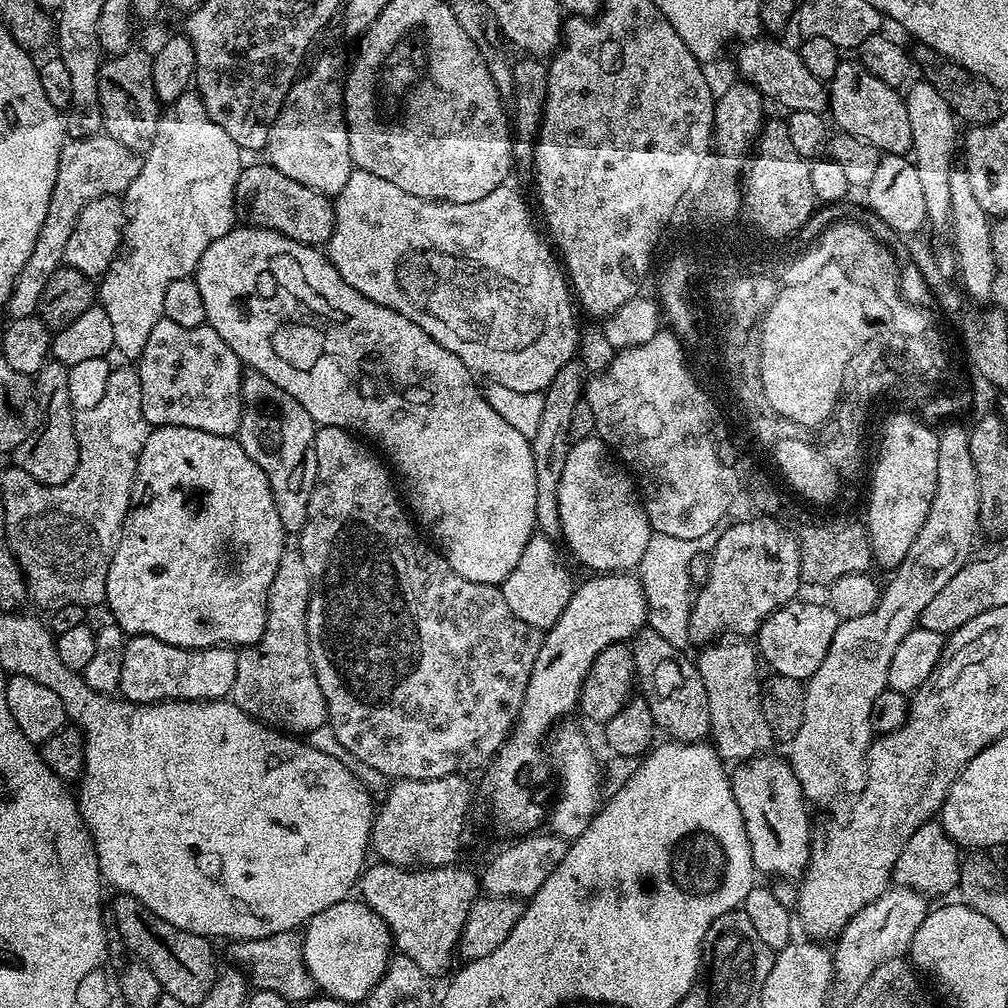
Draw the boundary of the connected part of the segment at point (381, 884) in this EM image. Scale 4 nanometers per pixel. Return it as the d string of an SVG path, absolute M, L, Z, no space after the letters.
M375 862L376 864L369 863L364 871L360 873L358 881L358 896L365 904L369 904L374 910L374 914L378 914L386 922L386 926L392 935L392 943L406 958L410 958L414 962L418 962L418 966L424 971L429 978L437 978L436 976L447 977L449 975L448 967L452 964L452 956L454 960L454 953L457 951L460 943L460 935L464 929L466 918L470 914L470 906L478 898L478 893L481 891L482 884L476 876L468 868L460 868L461 866L445 866L442 868L418 868L415 870L405 870L394 866L393 864L386 864L383 862Z

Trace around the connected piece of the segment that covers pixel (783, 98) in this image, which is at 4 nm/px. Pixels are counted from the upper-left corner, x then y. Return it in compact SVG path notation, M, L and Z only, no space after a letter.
M753 38L741 43L740 53L736 56L736 64L740 67L740 72L745 81L751 84L765 101L773 100L776 104L781 104L788 112L798 110L810 110L821 114L829 111L828 89L825 81L814 78L810 70L802 62L799 51L788 44L779 44L779 39Z

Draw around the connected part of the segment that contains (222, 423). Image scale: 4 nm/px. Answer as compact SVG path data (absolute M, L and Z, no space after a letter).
M160 319L138 361L142 382L142 414L152 428L190 426L210 434L236 436L240 430L242 382L246 375L238 354L207 323L197 328Z

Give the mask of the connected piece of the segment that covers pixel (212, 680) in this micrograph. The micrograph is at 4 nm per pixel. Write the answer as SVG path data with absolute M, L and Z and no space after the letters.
M134 636L125 643L122 654L122 678L119 695L134 704L156 704L159 700L222 700L234 686L234 670L238 670L236 652L231 647L179 648L149 636Z

